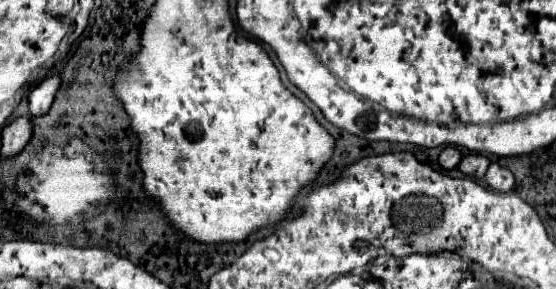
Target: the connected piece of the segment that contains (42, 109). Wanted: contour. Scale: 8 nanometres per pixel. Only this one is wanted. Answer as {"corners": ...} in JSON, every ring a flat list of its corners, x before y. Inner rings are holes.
{"corners":[[60,76,44,78,30,94,28,94,28,110,32,118,38,118,48,112,56,90,60,88]]}

